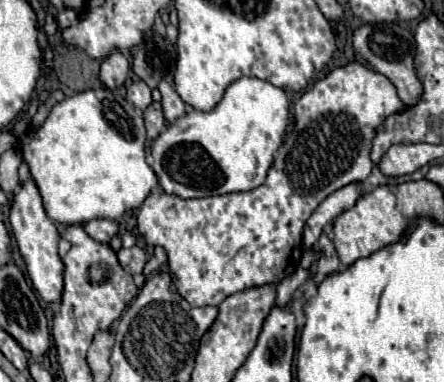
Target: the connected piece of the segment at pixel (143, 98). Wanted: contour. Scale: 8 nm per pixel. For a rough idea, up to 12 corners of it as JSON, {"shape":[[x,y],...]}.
{"shape":[[145,81],[127,87],[127,99],[141,111],[151,105]]}

